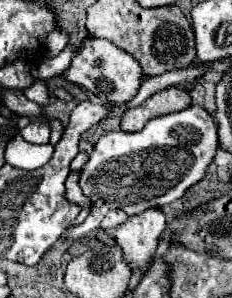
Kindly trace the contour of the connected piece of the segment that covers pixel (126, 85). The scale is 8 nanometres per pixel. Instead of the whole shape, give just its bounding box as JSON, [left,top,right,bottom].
[61,38,143,104]

